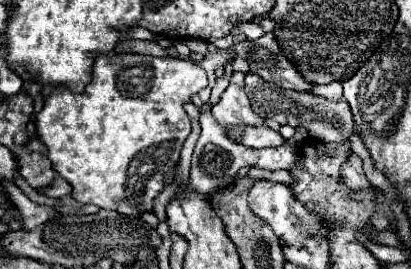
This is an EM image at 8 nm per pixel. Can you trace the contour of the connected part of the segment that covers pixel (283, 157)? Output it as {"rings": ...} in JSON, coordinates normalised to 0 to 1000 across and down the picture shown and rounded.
{"rings":[[[499,401],[484,409],[484,454],[489,454],[489,506],[474,535],[465,587],[465,684],[474,691],[474,714],[494,729],[567,677],[567,662],[586,625],[630,617],[645,632],[684,632],[684,625],[708,625],[723,587],[723,550],[703,535],[689,535],[679,550],[640,550],[640,558],[601,558],[596,543],[577,543],[547,506],[547,483],[523,454],[518,424]]]}

